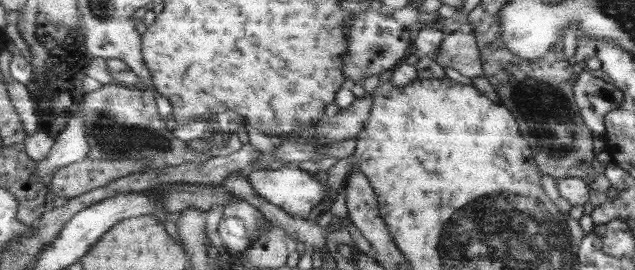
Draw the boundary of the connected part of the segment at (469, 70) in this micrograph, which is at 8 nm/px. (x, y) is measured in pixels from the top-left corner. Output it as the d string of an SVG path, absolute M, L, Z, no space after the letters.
M460 31L447 33L432 59L444 69L454 68L471 79L483 76L478 44L472 33L464 34Z

